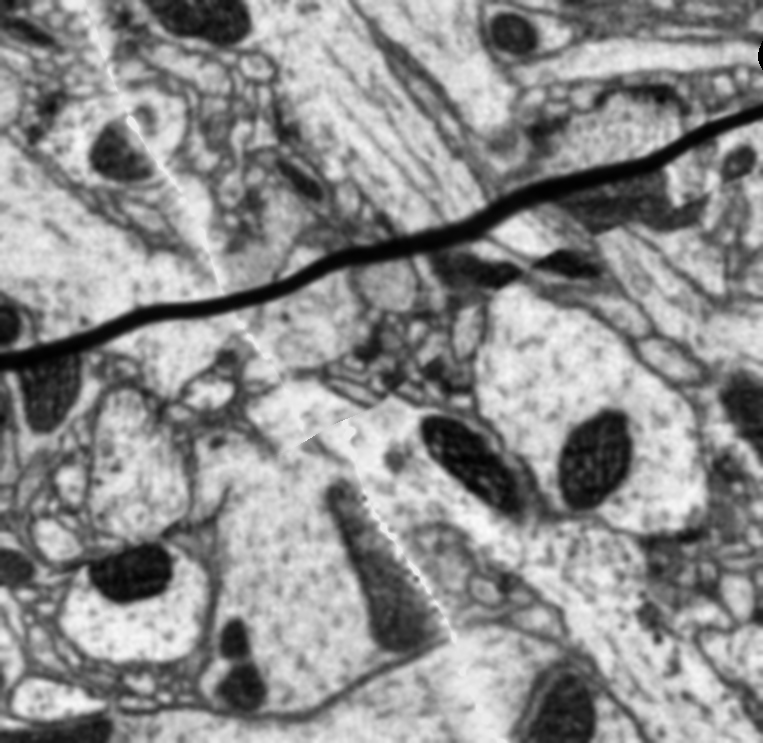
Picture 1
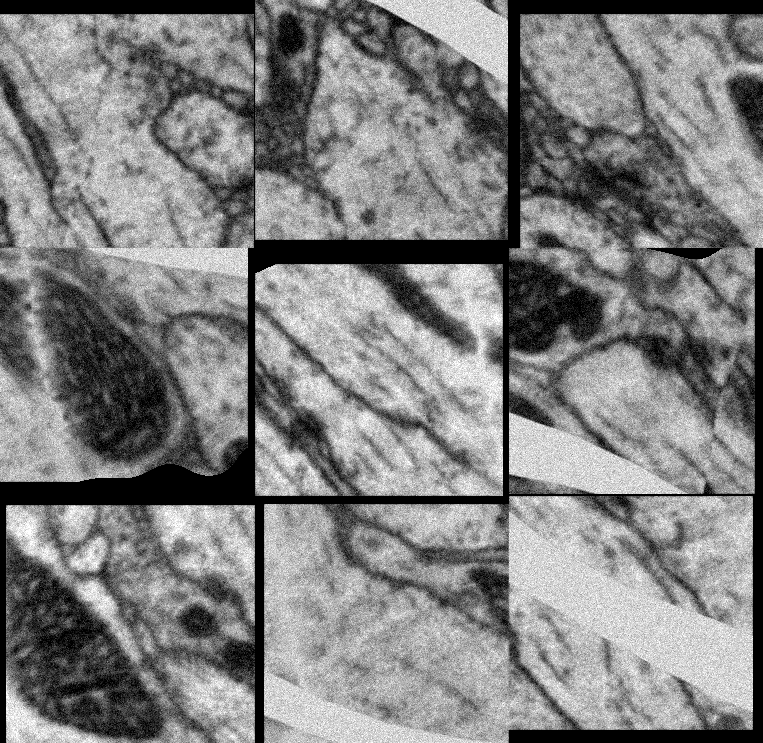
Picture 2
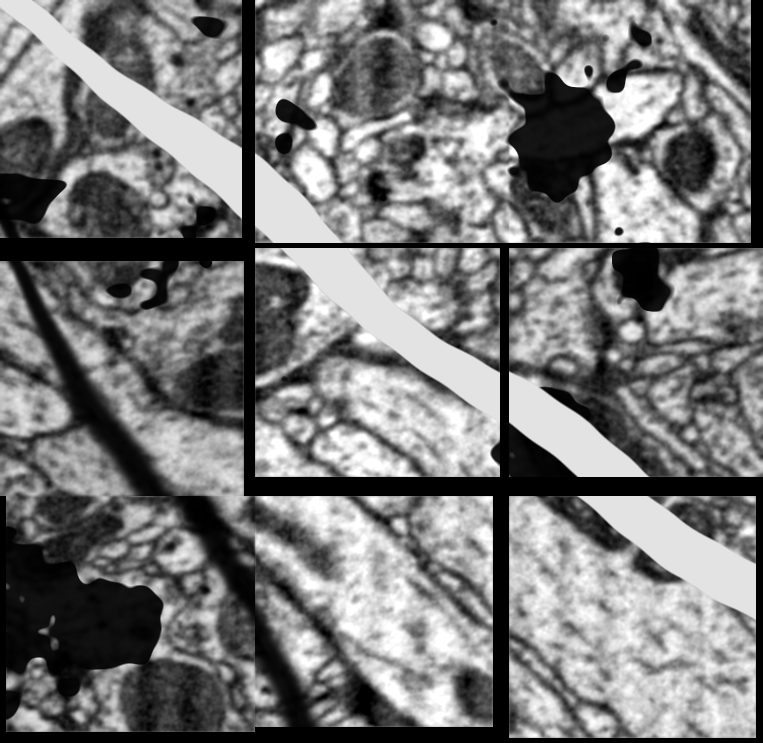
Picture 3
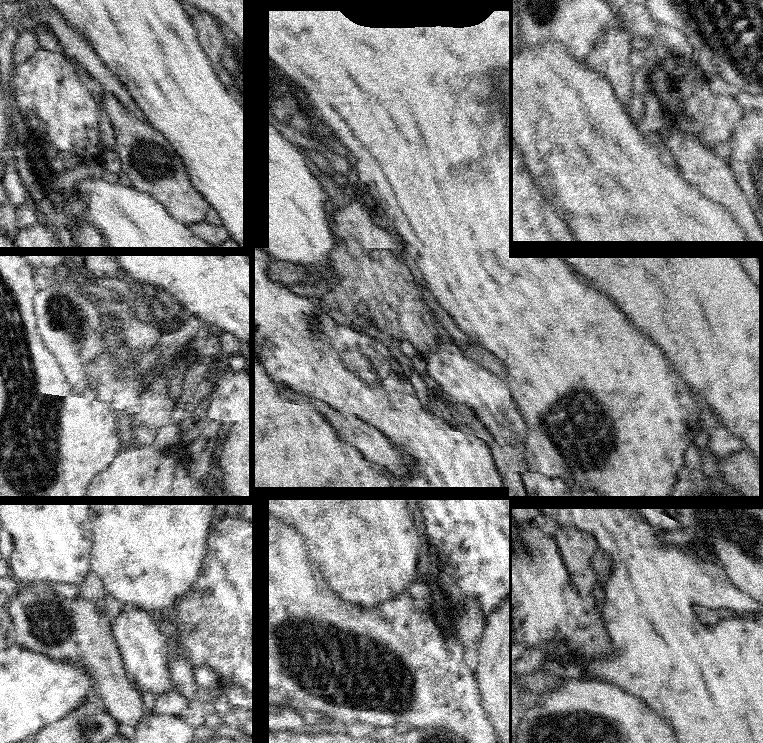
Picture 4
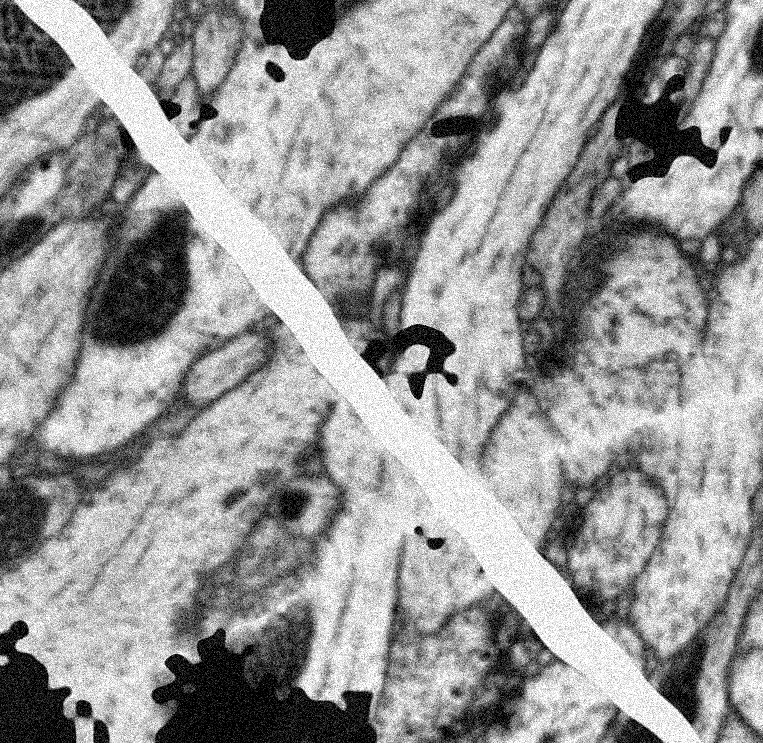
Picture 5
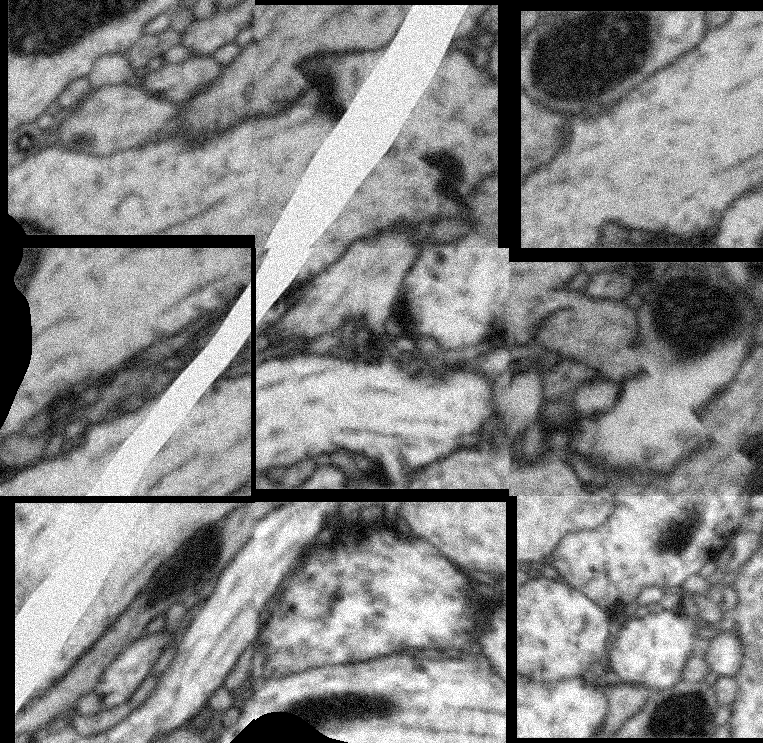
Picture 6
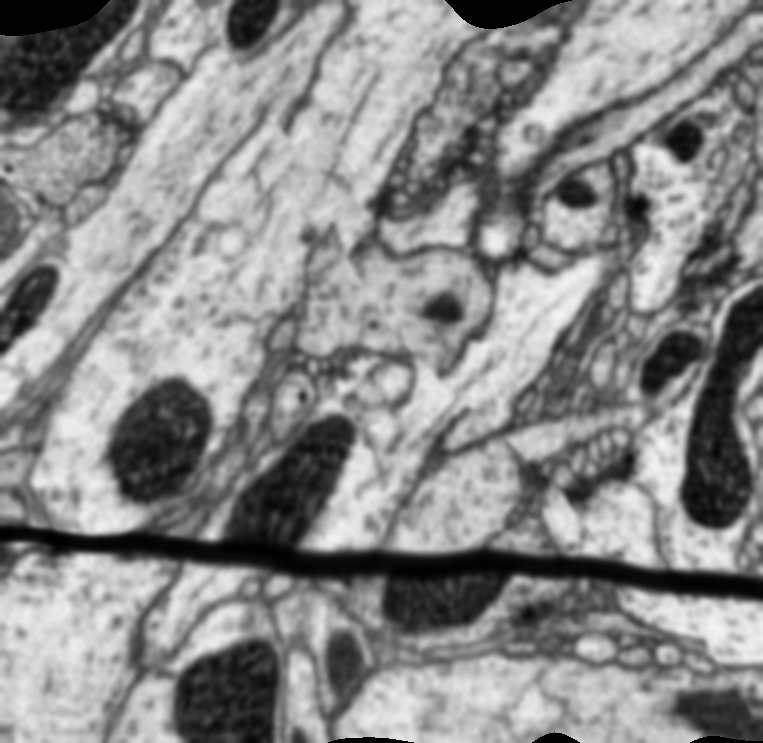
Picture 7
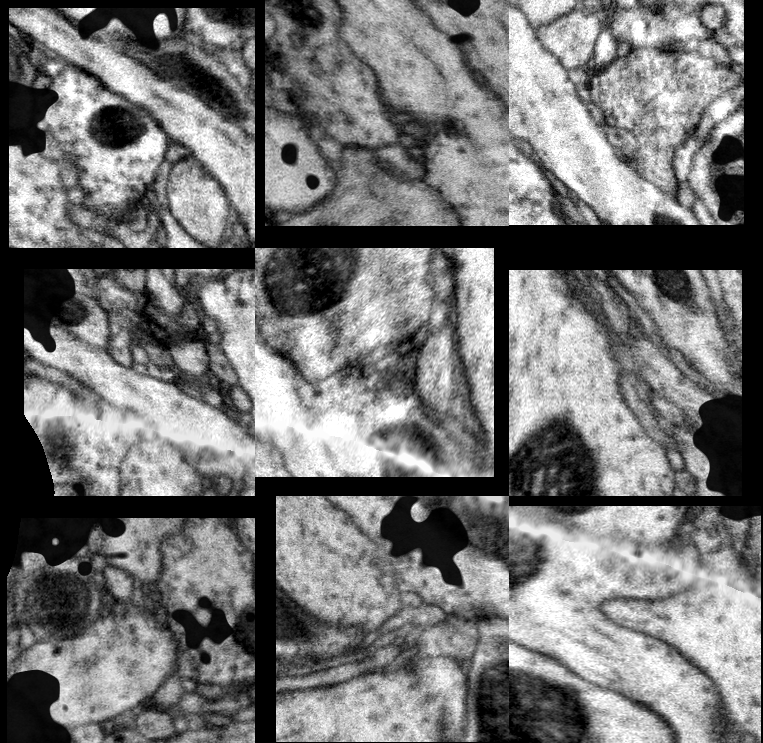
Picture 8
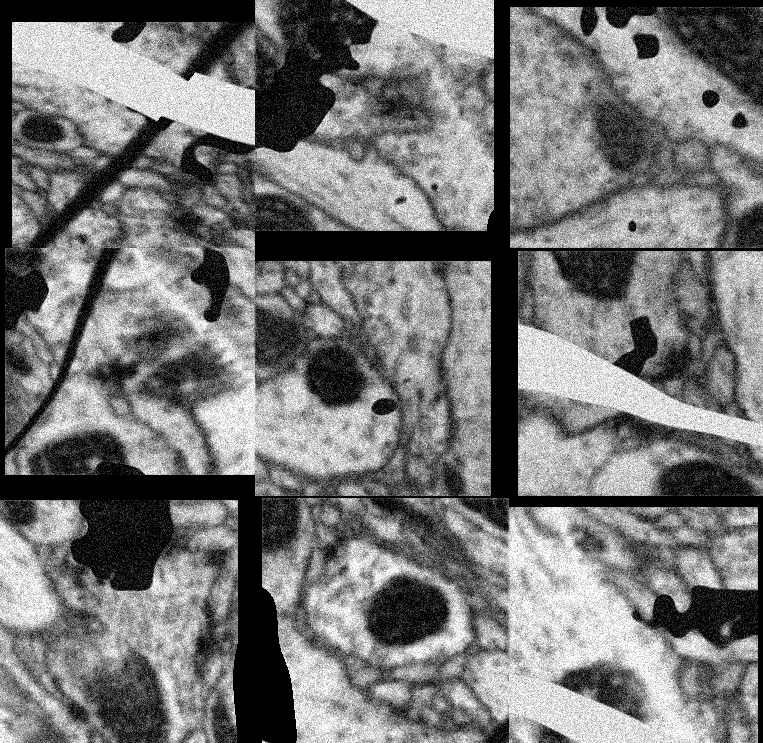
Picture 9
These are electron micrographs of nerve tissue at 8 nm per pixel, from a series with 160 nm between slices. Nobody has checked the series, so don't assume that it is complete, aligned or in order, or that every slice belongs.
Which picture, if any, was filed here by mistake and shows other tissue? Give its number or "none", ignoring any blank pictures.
3

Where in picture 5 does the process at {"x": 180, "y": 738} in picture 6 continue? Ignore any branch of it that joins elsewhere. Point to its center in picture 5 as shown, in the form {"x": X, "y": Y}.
{"x": 761, "y": 196}

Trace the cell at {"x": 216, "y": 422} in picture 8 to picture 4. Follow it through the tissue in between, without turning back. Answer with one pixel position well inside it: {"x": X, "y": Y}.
{"x": 377, "y": 447}

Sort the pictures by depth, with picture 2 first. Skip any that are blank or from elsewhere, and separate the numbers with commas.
2, 5, 6, 4, 7, 8, 9, 1

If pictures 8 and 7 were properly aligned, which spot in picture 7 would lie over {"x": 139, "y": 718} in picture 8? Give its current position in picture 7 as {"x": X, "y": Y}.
{"x": 622, "y": 633}

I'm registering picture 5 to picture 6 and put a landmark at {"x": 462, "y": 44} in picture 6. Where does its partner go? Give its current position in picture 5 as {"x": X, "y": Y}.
{"x": 35, "y": 441}

